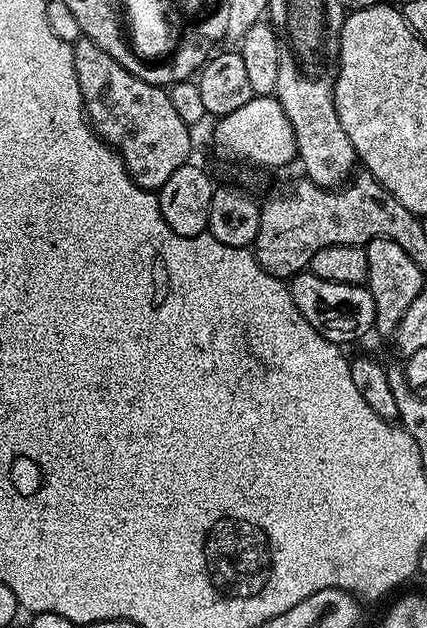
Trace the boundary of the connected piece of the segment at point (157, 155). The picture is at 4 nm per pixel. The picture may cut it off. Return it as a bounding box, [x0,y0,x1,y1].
[73,39,191,191]

